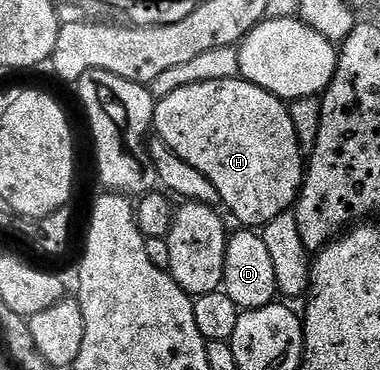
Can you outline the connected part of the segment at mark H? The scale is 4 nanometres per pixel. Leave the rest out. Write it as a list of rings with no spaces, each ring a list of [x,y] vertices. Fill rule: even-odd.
[[[231,78],[230,80],[206,80],[202,84],[186,84],[186,88],[178,88],[178,92],[170,92],[170,96],[159,99],[156,103],[156,111],[152,117],[152,125],[159,141],[164,142],[175,154],[182,156],[190,168],[198,168],[214,188],[218,188],[218,196],[223,209],[233,214],[244,228],[263,228],[270,220],[289,213],[295,207],[296,199],[300,197],[300,187],[304,185],[304,171],[306,169],[306,154],[300,148],[298,132],[294,132],[294,120],[290,120],[288,111],[289,103],[283,98],[266,92],[266,88],[258,88],[258,84],[250,84],[245,78]]]

